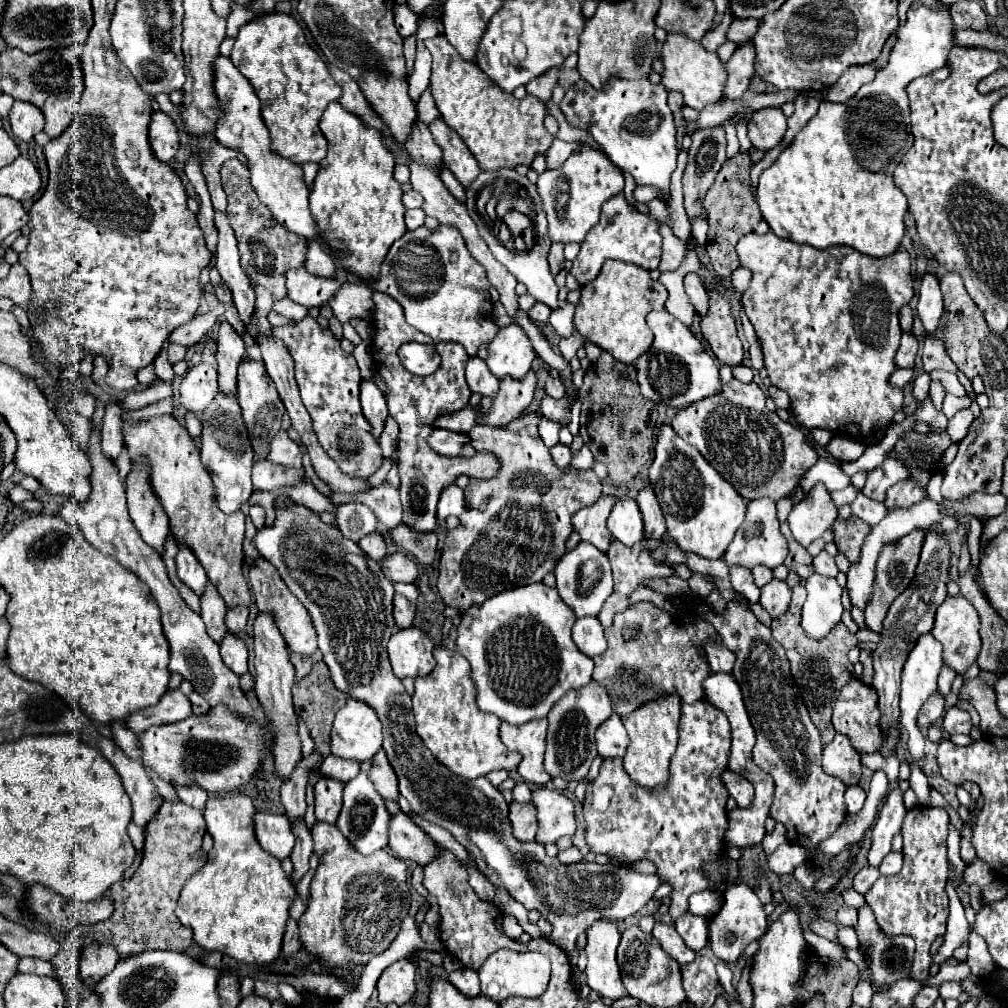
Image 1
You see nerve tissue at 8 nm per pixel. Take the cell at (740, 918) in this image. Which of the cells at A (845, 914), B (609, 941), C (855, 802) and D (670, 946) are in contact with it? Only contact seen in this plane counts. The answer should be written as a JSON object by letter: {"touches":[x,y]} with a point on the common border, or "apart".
{"A":"apart","B":"apart","C":"apart","D":"apart"}

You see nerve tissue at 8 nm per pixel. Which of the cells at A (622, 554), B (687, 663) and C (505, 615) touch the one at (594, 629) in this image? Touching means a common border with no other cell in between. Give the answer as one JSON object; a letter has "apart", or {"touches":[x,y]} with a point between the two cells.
{"A":{"touches":[599,622]},"B":{"touches":[606,645]},"C":{"touches":[574,643]}}

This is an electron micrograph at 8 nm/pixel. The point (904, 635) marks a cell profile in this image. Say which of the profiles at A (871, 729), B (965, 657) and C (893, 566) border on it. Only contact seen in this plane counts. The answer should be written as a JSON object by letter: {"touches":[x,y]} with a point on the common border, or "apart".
{"A":{"touches":[877,705]},"B":{"touches":[935,612]},"C":{"touches":[906,587]}}

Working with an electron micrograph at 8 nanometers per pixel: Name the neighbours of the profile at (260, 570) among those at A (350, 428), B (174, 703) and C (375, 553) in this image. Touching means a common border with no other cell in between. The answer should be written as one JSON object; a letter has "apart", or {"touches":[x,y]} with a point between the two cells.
{"A":"apart","B":"apart","C":"apart"}

